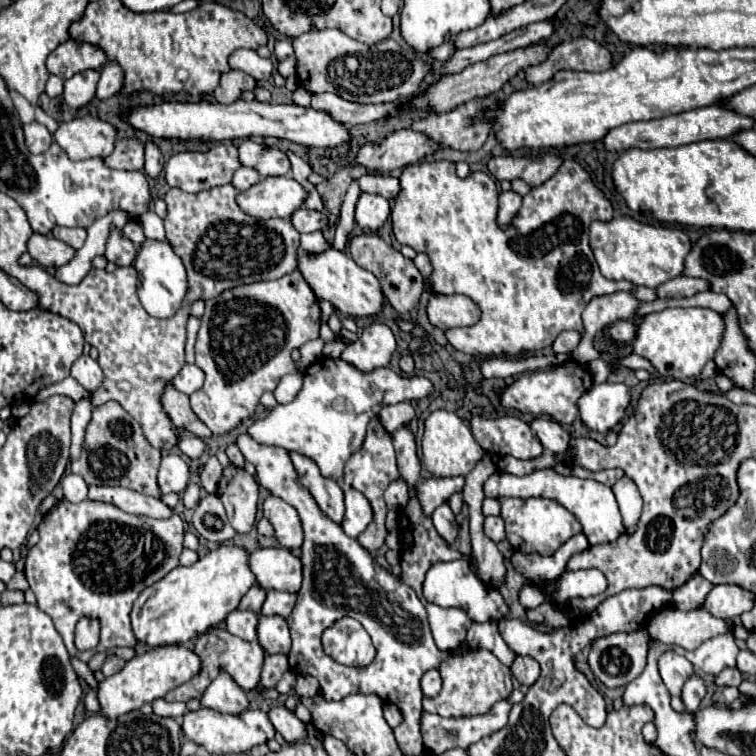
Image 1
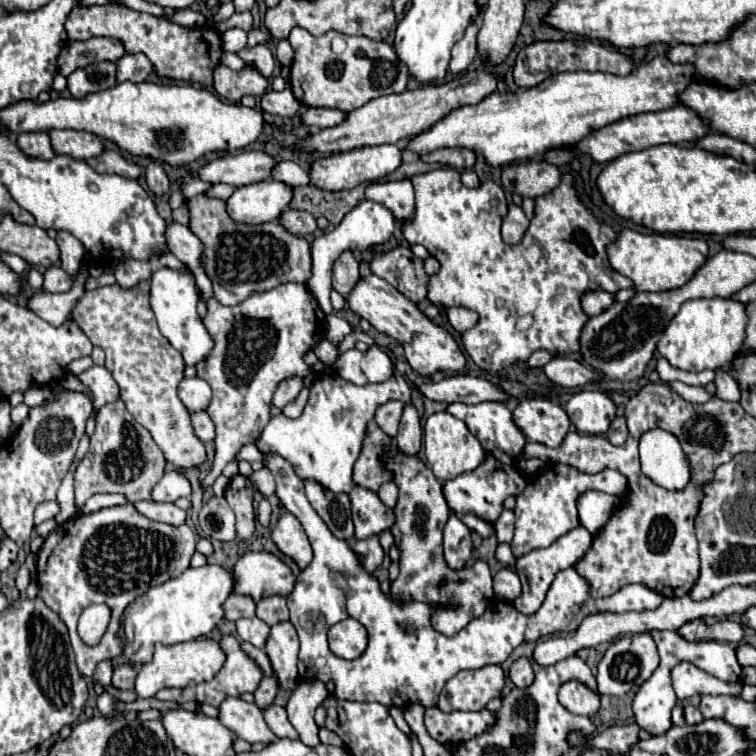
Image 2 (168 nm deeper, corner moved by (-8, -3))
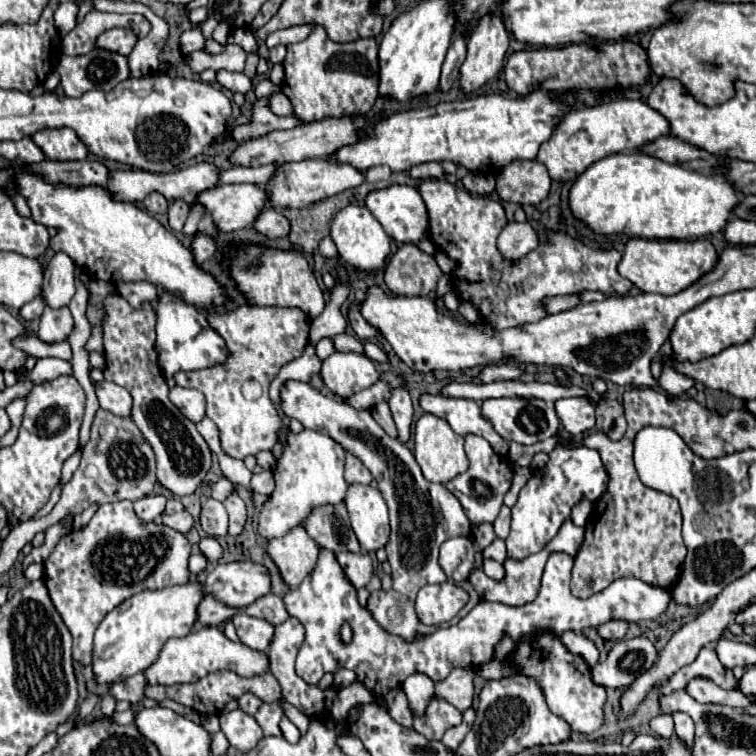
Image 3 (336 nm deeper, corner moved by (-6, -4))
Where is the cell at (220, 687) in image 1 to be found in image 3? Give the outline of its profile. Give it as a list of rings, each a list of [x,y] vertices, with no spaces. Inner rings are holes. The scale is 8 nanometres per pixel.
[[[233,710],[229,714],[221,714],[221,732],[227,736],[229,744],[241,752],[249,752],[257,746],[257,742],[263,738],[263,732],[253,716]]]

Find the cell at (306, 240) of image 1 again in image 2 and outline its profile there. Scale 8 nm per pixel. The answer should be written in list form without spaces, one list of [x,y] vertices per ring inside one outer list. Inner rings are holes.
[[[365,199],[351,213],[345,215],[345,219],[341,221],[341,225],[337,225],[333,231],[327,231],[327,233],[321,233],[321,235],[315,237],[315,241],[311,243],[313,275],[311,275],[309,283],[307,283],[307,287],[315,295],[319,307],[323,309],[325,315],[333,313],[333,307],[331,307],[331,301],[329,301],[329,289],[331,289],[331,269],[333,269],[335,259],[345,249],[351,249],[351,251],[353,249],[361,249],[363,251],[363,249],[367,249],[371,245],[385,243],[393,235],[393,229],[395,229],[395,217],[393,217],[393,213],[387,207],[383,207],[381,203],[375,203],[375,201]]]

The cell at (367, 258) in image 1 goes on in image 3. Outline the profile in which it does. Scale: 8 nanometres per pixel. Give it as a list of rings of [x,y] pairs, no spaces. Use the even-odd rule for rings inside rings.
[[[403,244],[387,262],[385,284],[399,296],[429,296],[441,278],[441,268],[417,244]]]

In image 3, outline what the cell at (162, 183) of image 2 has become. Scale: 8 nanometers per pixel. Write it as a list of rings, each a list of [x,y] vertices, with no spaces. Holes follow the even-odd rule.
[[[157,192],[149,194],[143,200],[143,204],[145,204],[147,212],[151,212],[151,214],[163,214],[163,212],[167,212],[167,200],[161,194],[157,194]]]

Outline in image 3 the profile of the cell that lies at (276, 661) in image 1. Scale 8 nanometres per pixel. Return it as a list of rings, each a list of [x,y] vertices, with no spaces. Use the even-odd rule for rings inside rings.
[[[245,694],[245,696],[241,696],[237,700],[237,704],[239,704],[239,710],[243,710],[245,714],[253,716],[257,712],[257,708],[261,706],[261,700],[257,696],[253,696],[253,694]]]

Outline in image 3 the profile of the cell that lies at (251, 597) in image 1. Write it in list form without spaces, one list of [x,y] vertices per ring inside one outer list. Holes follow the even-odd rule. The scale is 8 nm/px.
[[[201,596],[201,604],[197,606],[197,622],[205,624],[205,626],[217,626],[223,624],[225,620],[229,620],[233,614],[237,614],[241,610],[237,608],[229,608],[225,604],[221,604],[219,600],[215,600],[213,596]]]

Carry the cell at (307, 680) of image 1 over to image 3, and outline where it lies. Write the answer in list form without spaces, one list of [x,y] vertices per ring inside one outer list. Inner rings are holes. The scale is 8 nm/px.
[[[341,668],[341,670],[335,672],[335,682],[333,682],[333,686],[335,686],[335,688],[345,688],[345,686],[349,686],[349,684],[355,682],[355,680],[357,680],[355,672],[349,672],[349,670]]]

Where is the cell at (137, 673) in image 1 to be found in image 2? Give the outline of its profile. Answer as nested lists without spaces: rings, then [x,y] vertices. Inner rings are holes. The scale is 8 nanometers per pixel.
[[[195,639],[195,641],[171,645],[171,647],[157,645],[153,659],[145,665],[139,665],[139,673],[135,679],[135,693],[139,699],[149,699],[149,697],[155,697],[157,691],[167,687],[189,687],[203,681],[211,681],[219,673],[223,661],[225,661],[225,655],[219,643],[213,639]]]

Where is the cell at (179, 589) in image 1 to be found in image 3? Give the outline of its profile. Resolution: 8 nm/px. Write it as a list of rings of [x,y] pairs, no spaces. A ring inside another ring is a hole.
[[[189,582],[183,586],[171,586],[163,590],[145,590],[119,604],[117,612],[111,612],[101,620],[93,640],[93,674],[97,684],[115,684],[137,672],[147,670],[159,656],[163,644],[175,636],[187,636],[197,622],[197,604],[201,600],[203,586]]]

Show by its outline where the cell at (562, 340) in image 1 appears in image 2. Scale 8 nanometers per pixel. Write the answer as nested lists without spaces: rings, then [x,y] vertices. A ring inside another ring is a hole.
[[[535,351],[527,363],[529,363],[529,367],[545,367],[553,357],[557,357],[557,355],[551,351]]]

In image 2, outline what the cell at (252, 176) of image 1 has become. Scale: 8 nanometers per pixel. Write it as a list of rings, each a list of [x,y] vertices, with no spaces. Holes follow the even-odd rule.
[[[217,183],[215,187],[211,187],[205,195],[211,195],[211,197],[217,197],[217,199],[229,199],[233,195],[235,187],[227,185],[227,183]]]

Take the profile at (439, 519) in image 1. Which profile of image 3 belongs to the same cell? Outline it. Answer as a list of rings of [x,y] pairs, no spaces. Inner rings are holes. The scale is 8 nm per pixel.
[[[449,538],[441,544],[439,564],[451,582],[463,582],[473,570],[475,548],[469,538]]]

